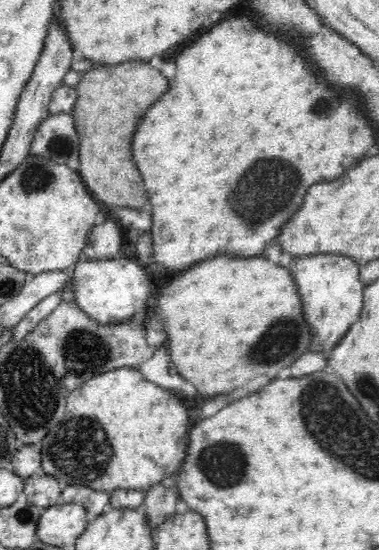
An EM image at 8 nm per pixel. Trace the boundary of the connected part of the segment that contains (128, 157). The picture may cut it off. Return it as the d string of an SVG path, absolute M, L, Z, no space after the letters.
M132 60L115 65L97 65L84 71L75 85L78 89L78 102L71 114L80 137L78 172L99 203L109 208L127 207L134 211L151 205L144 177L134 161L132 140L148 108L168 92L170 81L150 62Z

